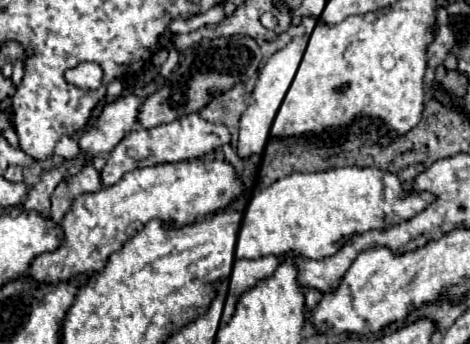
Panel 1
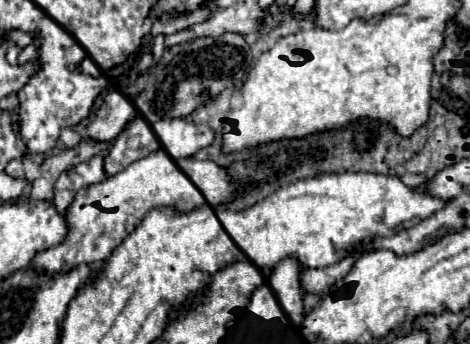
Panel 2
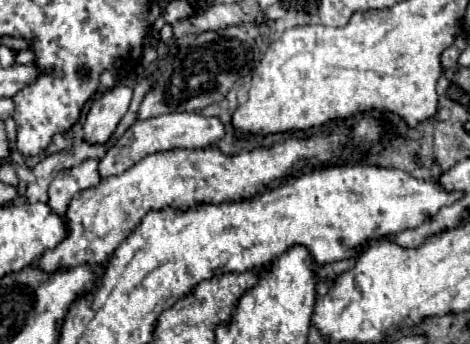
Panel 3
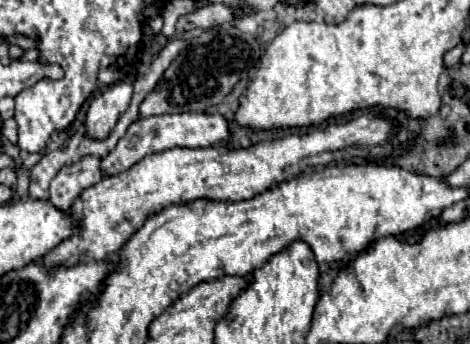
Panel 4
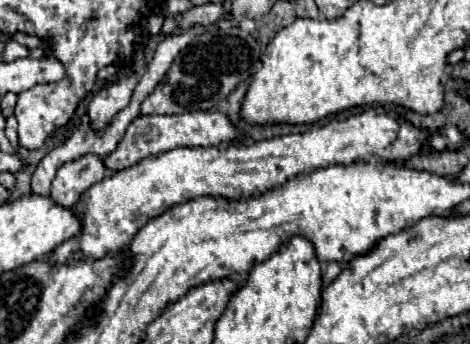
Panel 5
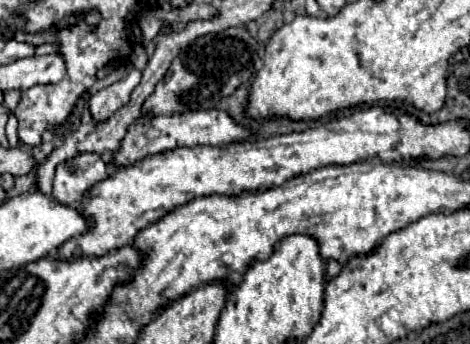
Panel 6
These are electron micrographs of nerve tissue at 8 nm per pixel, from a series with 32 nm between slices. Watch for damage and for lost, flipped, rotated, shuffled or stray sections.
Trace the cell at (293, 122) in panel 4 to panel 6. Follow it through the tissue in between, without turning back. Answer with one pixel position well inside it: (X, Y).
(395, 44)

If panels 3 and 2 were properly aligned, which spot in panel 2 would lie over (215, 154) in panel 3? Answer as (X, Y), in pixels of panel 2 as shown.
(207, 160)

